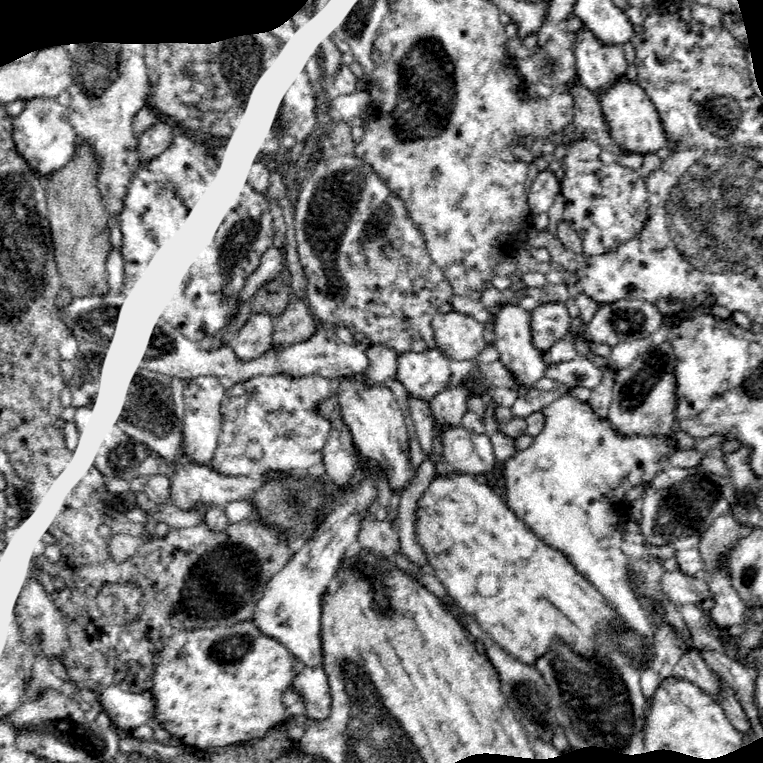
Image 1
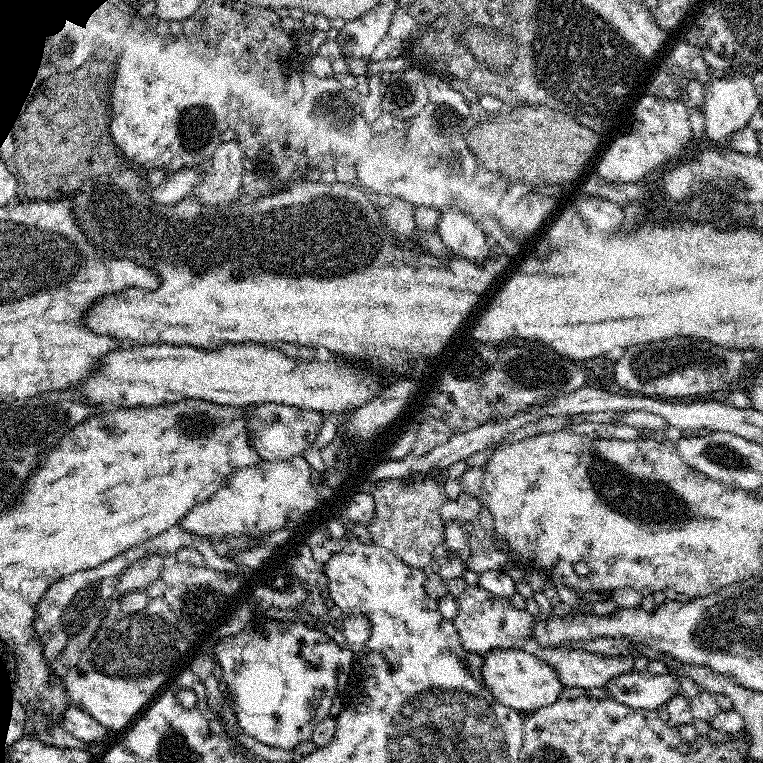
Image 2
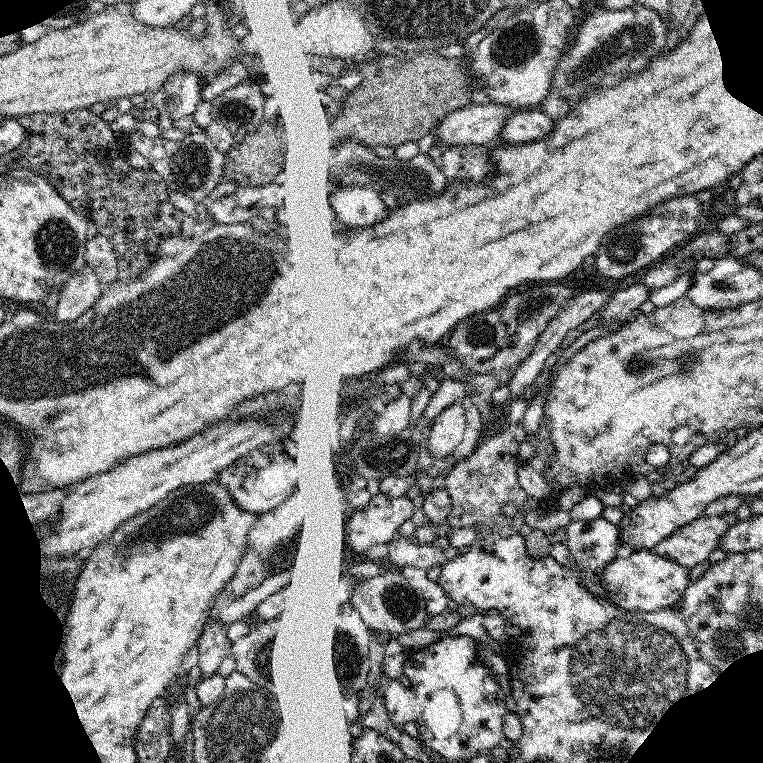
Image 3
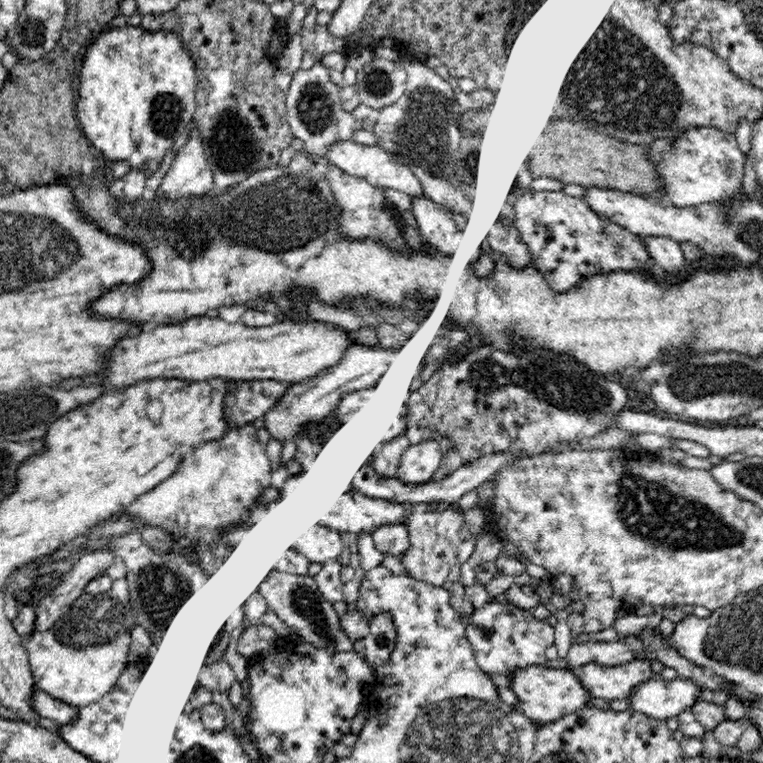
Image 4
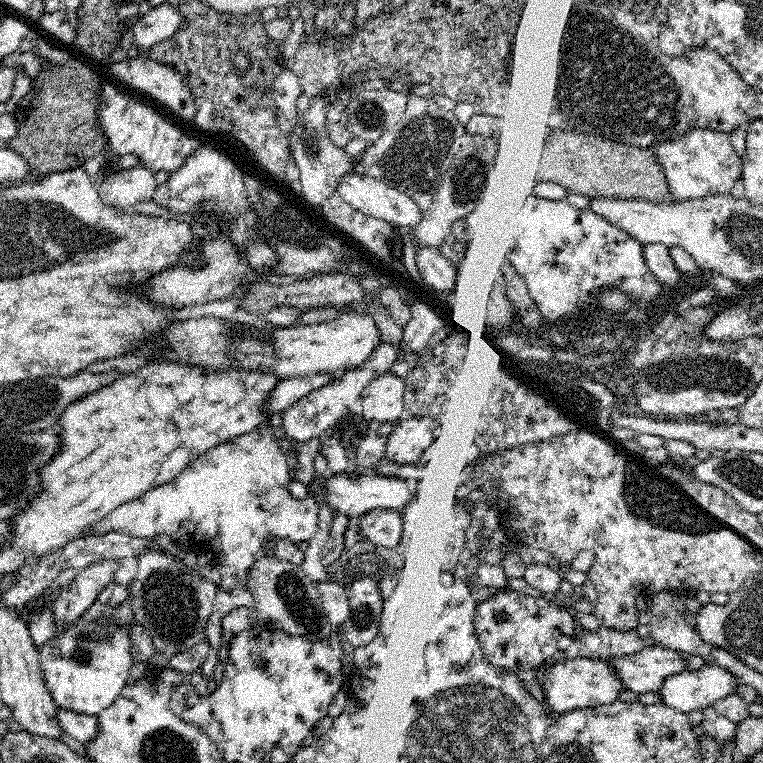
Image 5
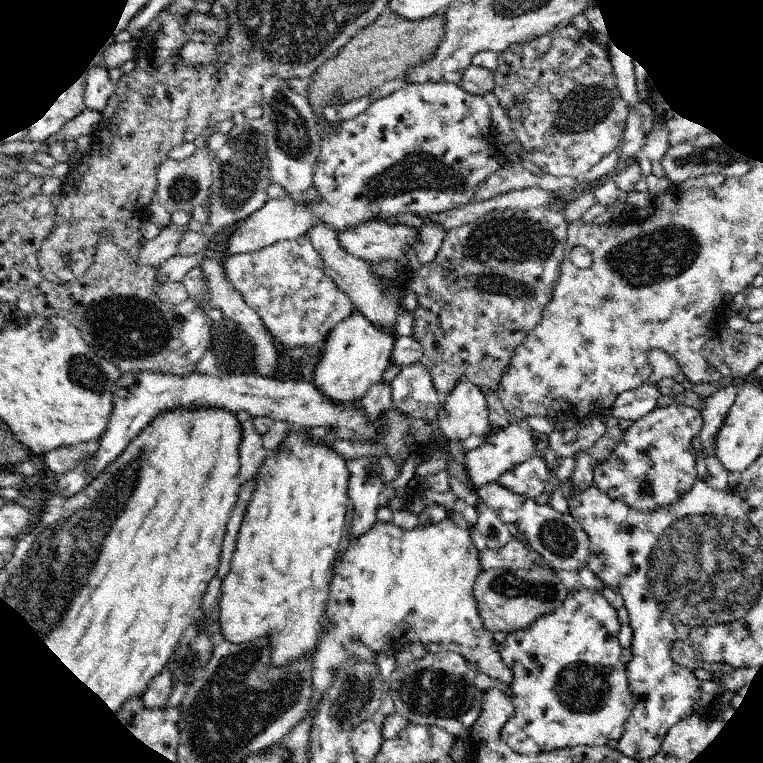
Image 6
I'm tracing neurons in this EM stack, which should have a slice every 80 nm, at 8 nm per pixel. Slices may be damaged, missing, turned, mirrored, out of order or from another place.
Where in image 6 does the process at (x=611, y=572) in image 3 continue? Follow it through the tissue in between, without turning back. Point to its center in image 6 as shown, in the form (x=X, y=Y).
(x=754, y=415)

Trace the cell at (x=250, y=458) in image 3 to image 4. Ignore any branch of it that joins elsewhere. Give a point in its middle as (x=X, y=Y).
(x=244, y=401)

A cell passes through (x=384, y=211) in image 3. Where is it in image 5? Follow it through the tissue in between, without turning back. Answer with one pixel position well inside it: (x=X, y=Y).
(x=436, y=270)

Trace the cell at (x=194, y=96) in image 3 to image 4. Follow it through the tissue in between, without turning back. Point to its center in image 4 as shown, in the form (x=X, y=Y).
(x=352, y=12)

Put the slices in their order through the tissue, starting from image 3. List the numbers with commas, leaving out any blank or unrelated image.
3, 2, 4, 5, 1, 6

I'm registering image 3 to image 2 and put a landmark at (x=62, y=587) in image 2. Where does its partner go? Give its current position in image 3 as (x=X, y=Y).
(x=157, y=717)

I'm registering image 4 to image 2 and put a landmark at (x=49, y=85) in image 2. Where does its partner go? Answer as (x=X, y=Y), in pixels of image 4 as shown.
(x=16, y=66)

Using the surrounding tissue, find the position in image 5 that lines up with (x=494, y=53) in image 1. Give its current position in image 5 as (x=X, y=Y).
(x=693, y=576)

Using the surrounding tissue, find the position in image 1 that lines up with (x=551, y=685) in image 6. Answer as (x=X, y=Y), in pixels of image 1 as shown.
(x=744, y=403)

